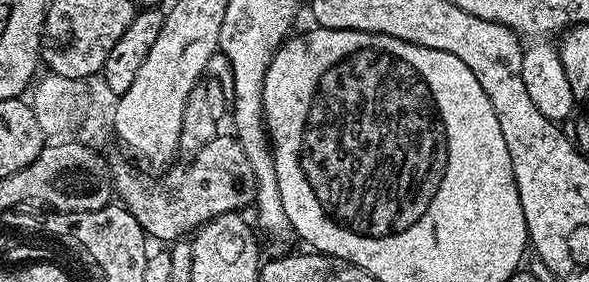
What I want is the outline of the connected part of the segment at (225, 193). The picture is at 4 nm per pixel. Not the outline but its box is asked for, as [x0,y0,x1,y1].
[113,132,255,244]

